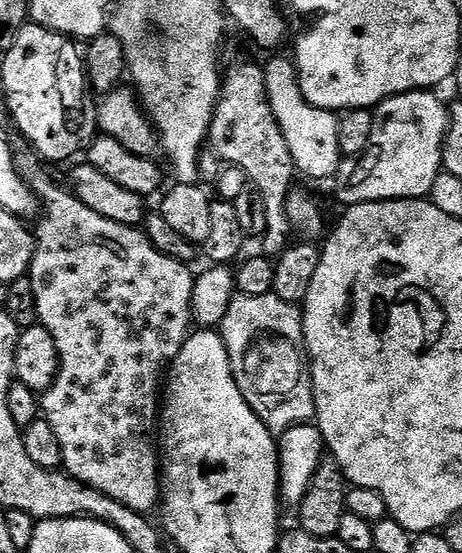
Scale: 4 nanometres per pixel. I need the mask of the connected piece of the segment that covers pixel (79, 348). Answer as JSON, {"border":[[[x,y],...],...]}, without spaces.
{"border":[[[21,164],[19,171],[28,182],[28,186],[36,192],[42,206],[42,212],[35,222],[36,227],[34,225],[36,250],[32,266],[28,269],[28,277],[31,280],[32,294],[36,300],[36,320],[48,328],[50,335],[54,335],[54,343],[58,347],[60,356],[58,375],[52,386],[39,398],[39,403],[43,420],[50,423],[54,435],[58,438],[58,447],[62,447],[63,472],[71,480],[86,483],[102,491],[102,495],[110,495],[110,499],[118,499],[118,503],[126,503],[126,507],[134,511],[145,515],[151,514],[151,509],[155,505],[157,508],[160,501],[162,457],[158,452],[158,402],[162,397],[162,382],[165,380],[166,370],[178,355],[178,351],[182,351],[194,325],[192,309],[184,309],[184,299],[180,299],[180,293],[174,289],[192,291],[194,273],[188,270],[191,268],[185,262],[170,259],[170,255],[162,255],[162,251],[153,247],[139,228],[114,223],[114,219],[106,219],[98,215],[98,211],[90,211],[90,207],[86,207],[86,203],[78,200],[67,188],[59,189],[38,166]]]}

